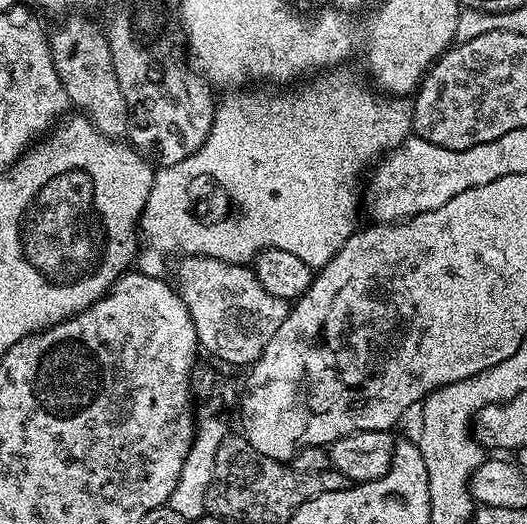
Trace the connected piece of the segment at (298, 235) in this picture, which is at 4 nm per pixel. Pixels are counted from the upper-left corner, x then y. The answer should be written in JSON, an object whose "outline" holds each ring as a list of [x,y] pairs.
{"outline":[[[332,68],[312,77],[306,84],[280,89],[283,90],[280,94],[266,94],[265,91],[259,90],[263,88],[243,88],[238,92],[228,93],[224,97],[227,99],[224,102],[222,99],[216,105],[215,119],[209,128],[209,136],[205,136],[205,144],[201,144],[201,148],[193,152],[193,156],[185,156],[181,164],[156,169],[149,200],[145,200],[145,208],[139,218],[139,230],[142,237],[144,234],[157,249],[164,250],[167,254],[185,258],[251,260],[259,251],[269,248],[281,248],[285,252],[293,252],[293,256],[308,260],[332,258],[343,247],[345,240],[349,240],[349,236],[355,233],[357,229],[355,221],[358,220],[359,214],[361,218],[361,175],[372,163],[388,154],[390,150],[397,149],[413,134],[411,128],[412,103],[406,97],[384,96],[374,89],[366,90],[349,71],[343,69]]]}

